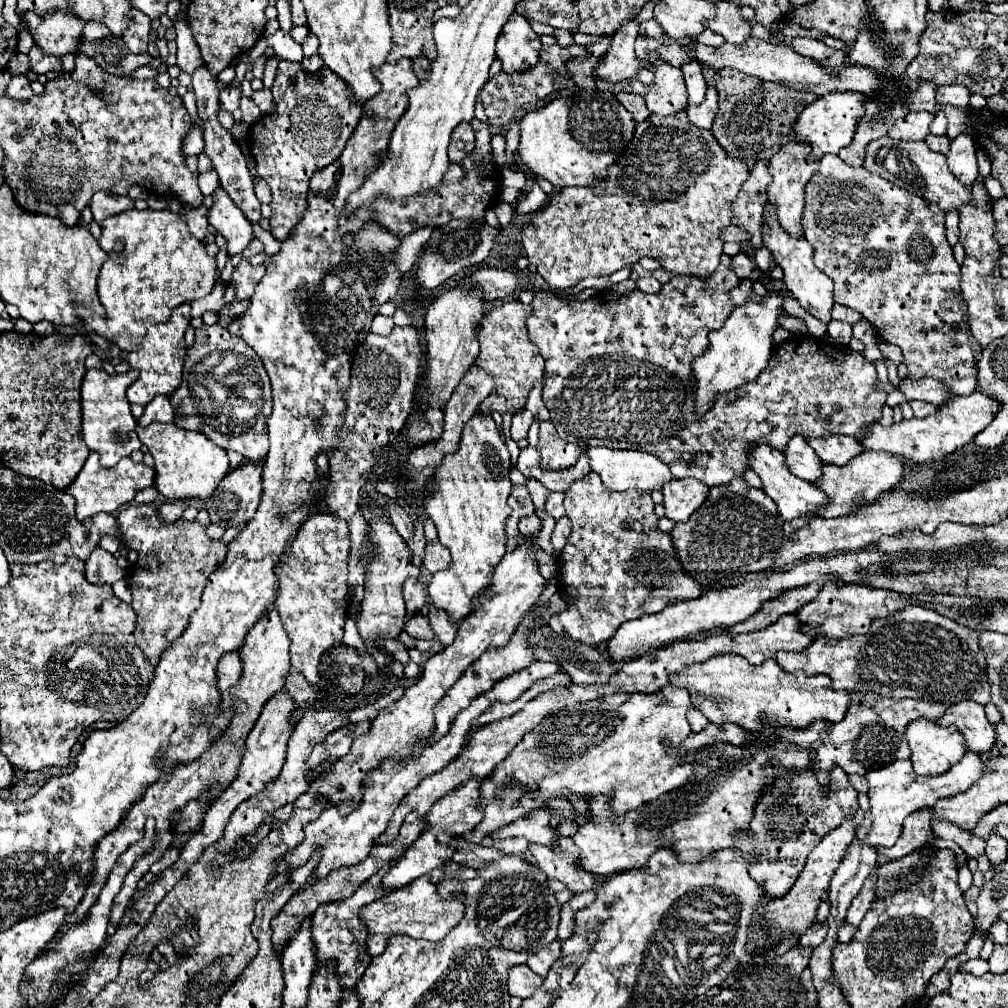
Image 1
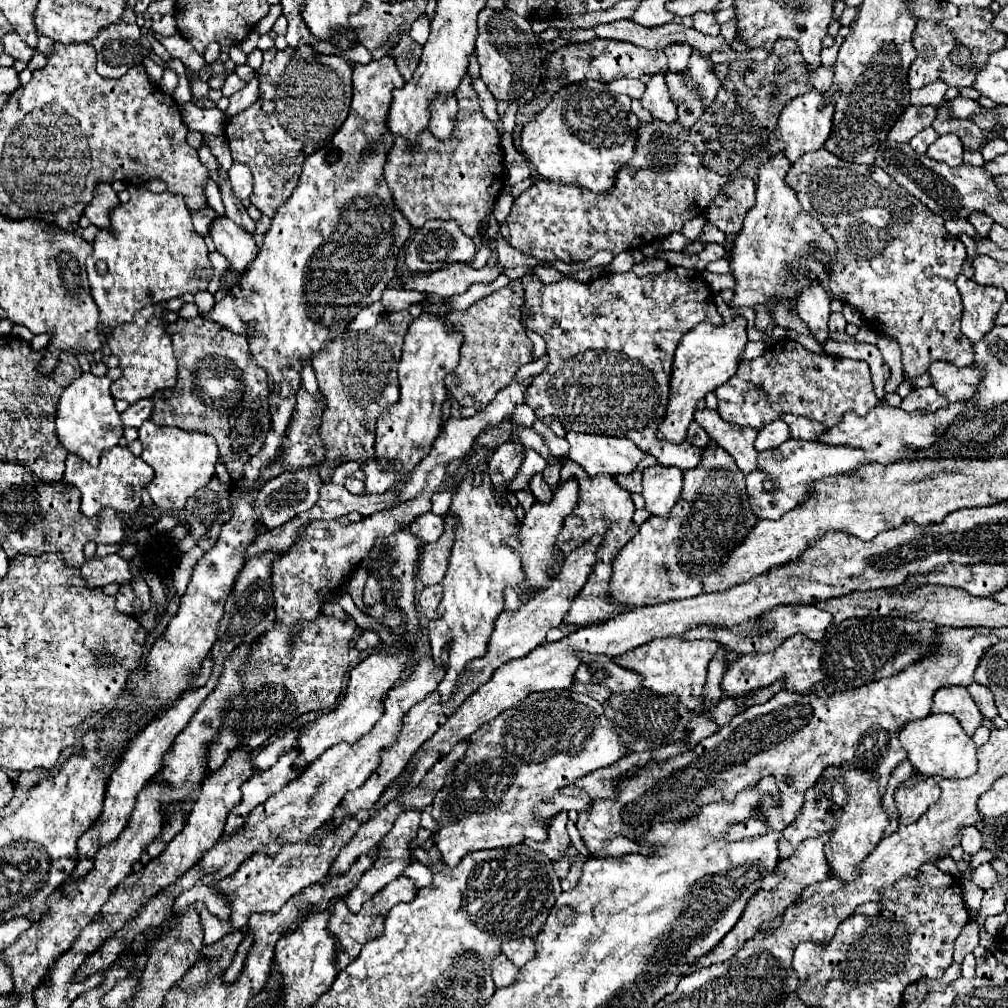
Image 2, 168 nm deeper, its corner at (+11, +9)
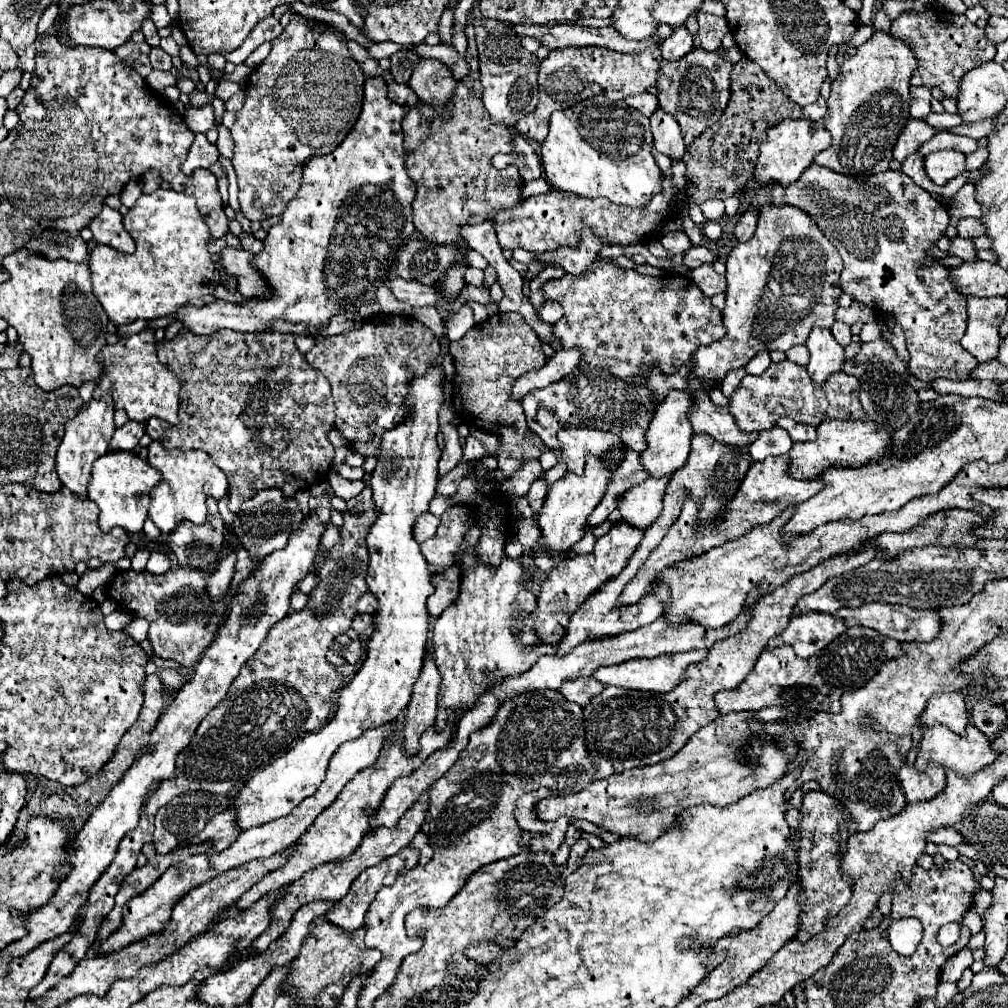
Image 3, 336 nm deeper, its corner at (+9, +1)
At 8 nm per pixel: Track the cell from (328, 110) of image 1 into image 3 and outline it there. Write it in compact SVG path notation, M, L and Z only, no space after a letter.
M293 15L283 33L271 41L273 49L267 59L251 73L247 83L247 99L237 121L231 127L235 141L233 167L239 181L241 211L249 221L263 221L281 215L285 205L297 195L303 181L303 165L313 155L327 155L345 139L355 125L363 105L363 81L365 75L351 59L345 39L335 29L313 31L309 19Z

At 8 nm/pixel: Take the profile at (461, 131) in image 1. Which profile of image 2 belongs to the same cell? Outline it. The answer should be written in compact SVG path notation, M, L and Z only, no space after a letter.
M443 97L441 101L433 101L433 109L429 109L429 119L429 131L439 139L449 139L457 119L457 99Z

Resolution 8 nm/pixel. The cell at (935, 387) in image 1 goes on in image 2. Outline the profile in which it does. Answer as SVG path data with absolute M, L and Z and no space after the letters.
M937 361L929 367L929 375L933 377L933 385L937 391L947 397L951 403L969 401L973 393L977 393L977 381L985 377L975 365L955 367L945 361Z

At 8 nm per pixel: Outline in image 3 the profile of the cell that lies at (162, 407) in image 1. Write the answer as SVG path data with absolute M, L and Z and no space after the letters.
M129 421L125 423L123 427L119 427L111 439L111 447L113 449L123 449L123 451L131 451L141 435L145 433L145 423L135 423L135 421Z

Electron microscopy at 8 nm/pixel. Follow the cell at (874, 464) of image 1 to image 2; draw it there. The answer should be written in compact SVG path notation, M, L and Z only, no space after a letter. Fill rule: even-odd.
M789 439L785 445L777 449L769 449L759 453L759 471L753 471L747 475L747 493L749 503L753 505L753 513L757 513L757 519L777 519L791 511L795 505L799 505L807 497L807 485L815 479L829 477L829 475L841 475L847 473L859 463L863 463L863 449L851 449L847 445L823 445L819 441L797 441ZM771 479L775 485L771 491L765 491L763 481Z

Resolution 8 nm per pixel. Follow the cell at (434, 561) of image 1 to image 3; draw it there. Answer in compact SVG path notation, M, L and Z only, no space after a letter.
M427 513L427 517L419 517L419 523L415 523L415 539L419 541L419 545L431 539L437 527L439 527L439 519L435 515Z

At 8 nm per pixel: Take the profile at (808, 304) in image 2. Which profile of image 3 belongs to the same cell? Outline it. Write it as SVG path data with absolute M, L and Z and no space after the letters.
M813 327L805 345L811 353L807 371L811 373L811 379L817 385L821 385L831 373L843 369L843 363L845 363L843 347L835 341L831 329Z

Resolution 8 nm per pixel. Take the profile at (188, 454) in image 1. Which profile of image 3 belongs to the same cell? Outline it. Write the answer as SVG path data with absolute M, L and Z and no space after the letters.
M151 441L147 449L149 449L147 463L163 475L161 483L155 485L155 489L151 491L151 507L149 507L151 521L163 533L171 533L185 519L193 523L203 523L207 515L207 507L205 507L207 495L221 499L227 493L225 473L203 451L185 453L181 449L165 449L159 441Z

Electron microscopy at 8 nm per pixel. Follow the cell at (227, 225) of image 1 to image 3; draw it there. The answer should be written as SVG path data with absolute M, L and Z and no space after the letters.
M225 247L219 257L225 273L237 279L239 293L243 297L251 297L251 293L259 293L259 289L263 289L263 281L259 281L259 277L255 277L255 269L251 269L253 253L247 253L245 249Z

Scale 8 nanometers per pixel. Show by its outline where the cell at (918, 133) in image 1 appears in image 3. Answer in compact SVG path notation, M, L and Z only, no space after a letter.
M909 119L907 125L905 125L905 129L903 129L903 133L899 135L899 139L895 143L893 157L897 161L903 161L907 155L911 155L911 151L919 149L935 133L937 133L937 129L931 127L925 119Z

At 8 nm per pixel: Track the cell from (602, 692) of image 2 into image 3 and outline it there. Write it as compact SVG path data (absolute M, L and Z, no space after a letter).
M589 677L589 679L579 679L579 681L567 681L561 685L559 691L565 695L565 699L585 707L587 701L591 701L595 695L599 695L603 691L603 687L605 687L603 683Z

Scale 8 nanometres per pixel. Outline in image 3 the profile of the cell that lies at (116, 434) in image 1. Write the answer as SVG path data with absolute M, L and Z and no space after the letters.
M105 393L101 399L91 399L89 403L83 403L77 415L65 423L65 435L57 451L57 475L67 489L71 489L75 495L83 499L87 497L87 485L91 481L93 463L109 451L109 441L115 433L113 413L115 407L111 395Z

